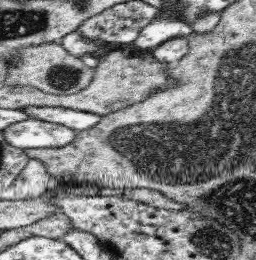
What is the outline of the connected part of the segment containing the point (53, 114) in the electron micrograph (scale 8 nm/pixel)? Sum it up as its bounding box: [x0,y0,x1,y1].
[21,105,102,131]

